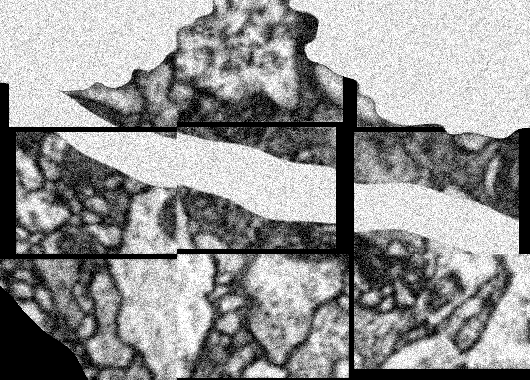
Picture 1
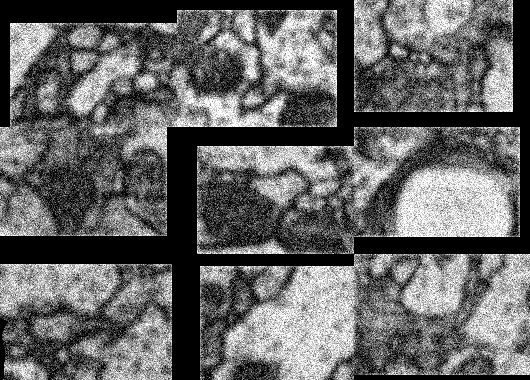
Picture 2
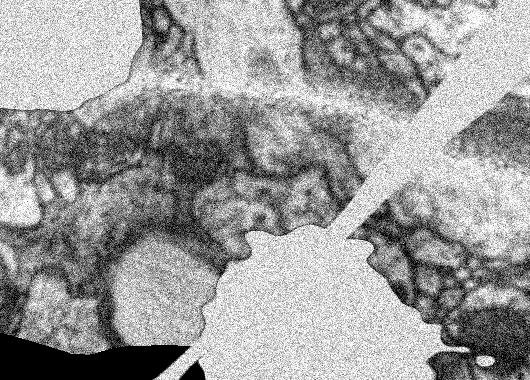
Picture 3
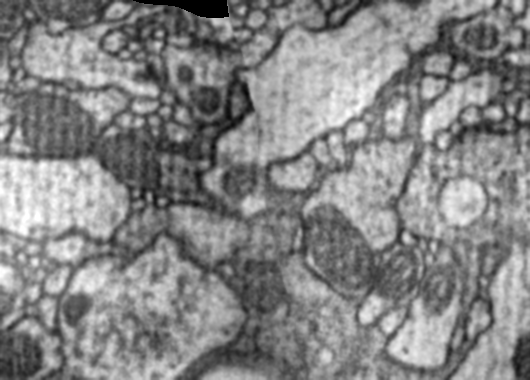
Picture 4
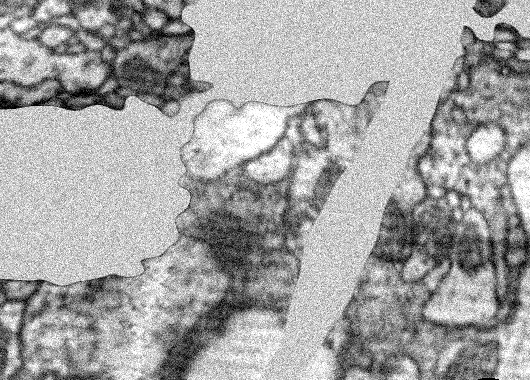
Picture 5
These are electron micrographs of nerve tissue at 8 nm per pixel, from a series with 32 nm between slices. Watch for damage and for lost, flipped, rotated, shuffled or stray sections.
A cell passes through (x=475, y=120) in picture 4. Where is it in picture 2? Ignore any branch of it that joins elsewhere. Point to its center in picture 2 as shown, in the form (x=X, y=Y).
(x=124, y=89)

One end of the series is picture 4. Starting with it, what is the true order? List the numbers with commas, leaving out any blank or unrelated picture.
4, 2, 3, 5, 1

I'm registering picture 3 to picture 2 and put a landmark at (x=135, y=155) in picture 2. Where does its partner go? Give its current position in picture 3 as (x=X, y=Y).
(x=147, y=105)

